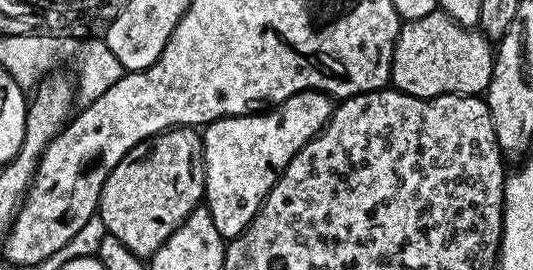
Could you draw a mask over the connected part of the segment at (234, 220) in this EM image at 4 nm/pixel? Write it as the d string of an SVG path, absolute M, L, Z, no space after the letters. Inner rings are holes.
M303 93L285 99L265 113L230 115L205 124L201 132L202 160L206 166L204 206L212 213L212 225L216 225L223 240L234 239L246 230L288 161L321 131L331 110L332 103L327 96Z

